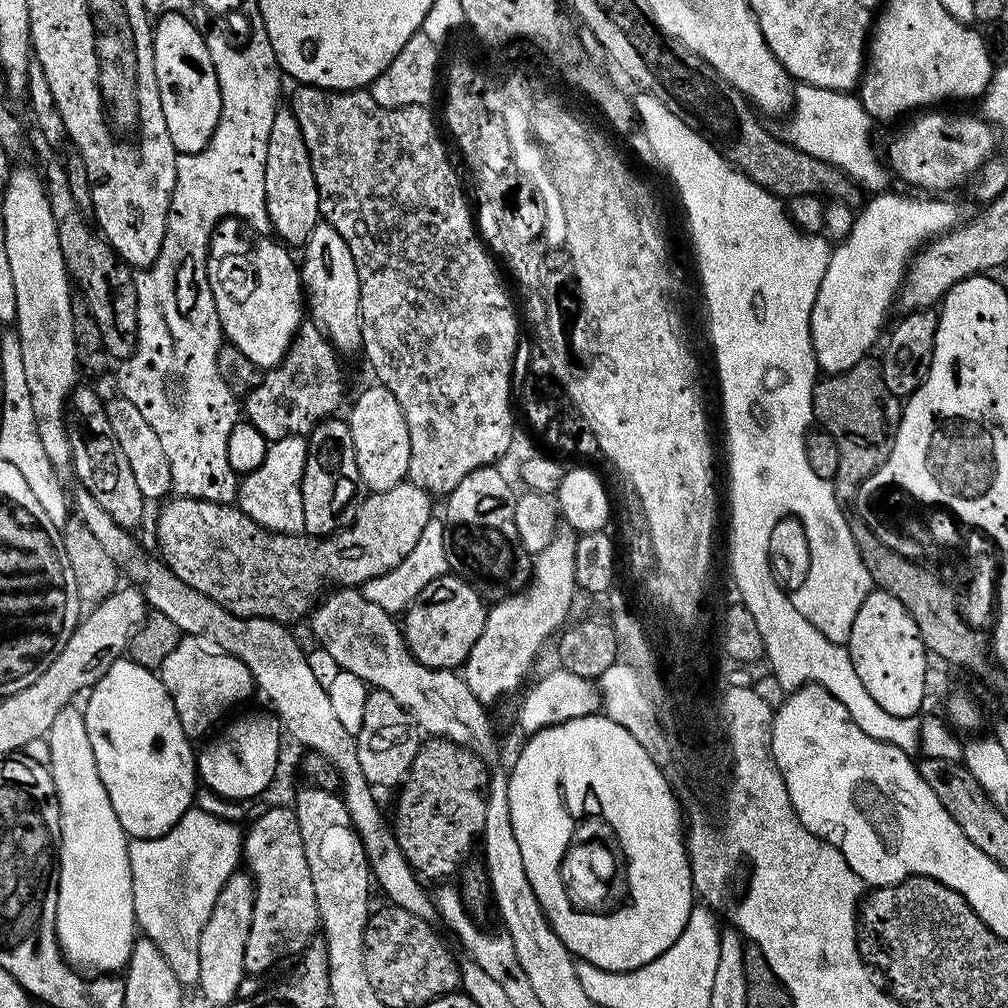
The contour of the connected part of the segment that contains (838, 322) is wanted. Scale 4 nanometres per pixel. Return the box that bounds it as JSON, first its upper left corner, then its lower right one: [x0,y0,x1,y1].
[810,192,961,373]

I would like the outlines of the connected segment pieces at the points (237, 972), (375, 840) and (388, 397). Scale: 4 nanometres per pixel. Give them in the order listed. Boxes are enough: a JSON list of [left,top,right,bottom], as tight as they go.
[[198,870,254,1005],[74,487,438,922],[346,383,410,493]]

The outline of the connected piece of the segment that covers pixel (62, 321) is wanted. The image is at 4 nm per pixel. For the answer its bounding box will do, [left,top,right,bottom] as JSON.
[2,167,78,466]

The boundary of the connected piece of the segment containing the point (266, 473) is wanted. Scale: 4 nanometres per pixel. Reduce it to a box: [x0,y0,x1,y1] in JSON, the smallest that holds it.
[238,436,307,536]

